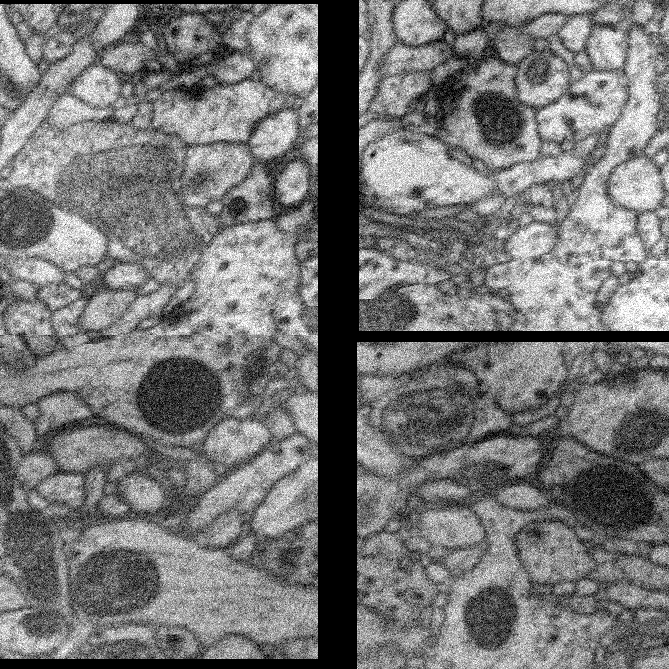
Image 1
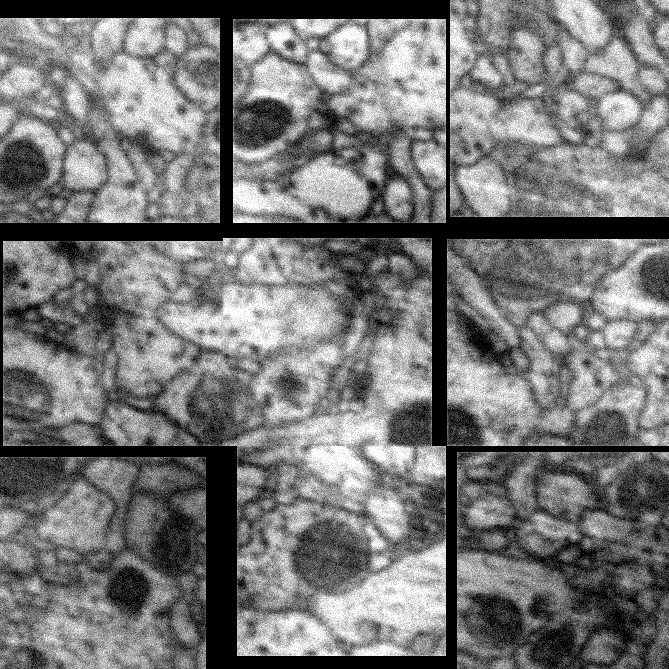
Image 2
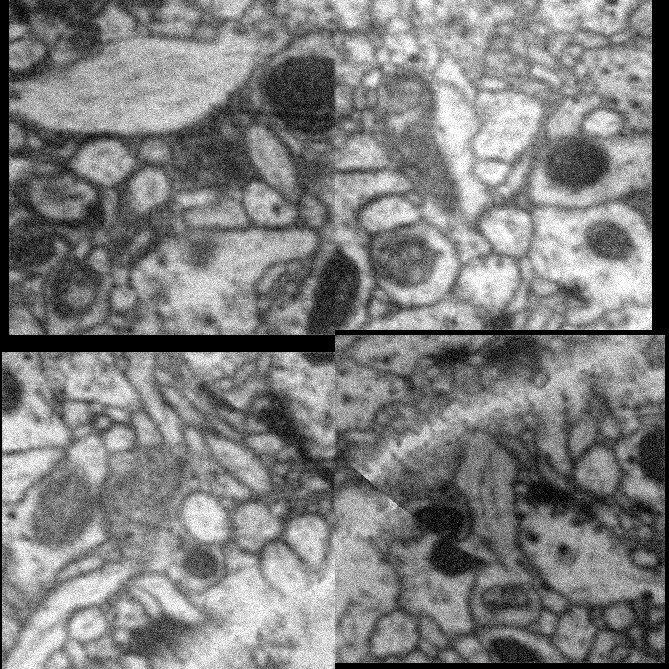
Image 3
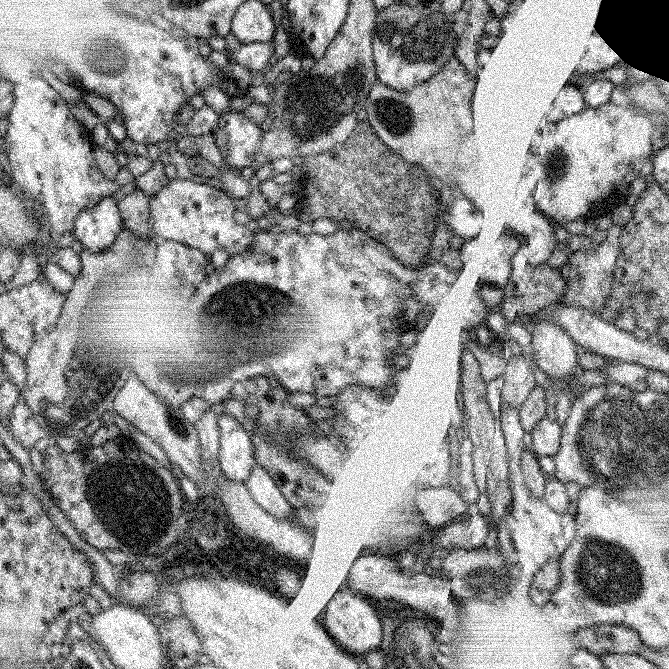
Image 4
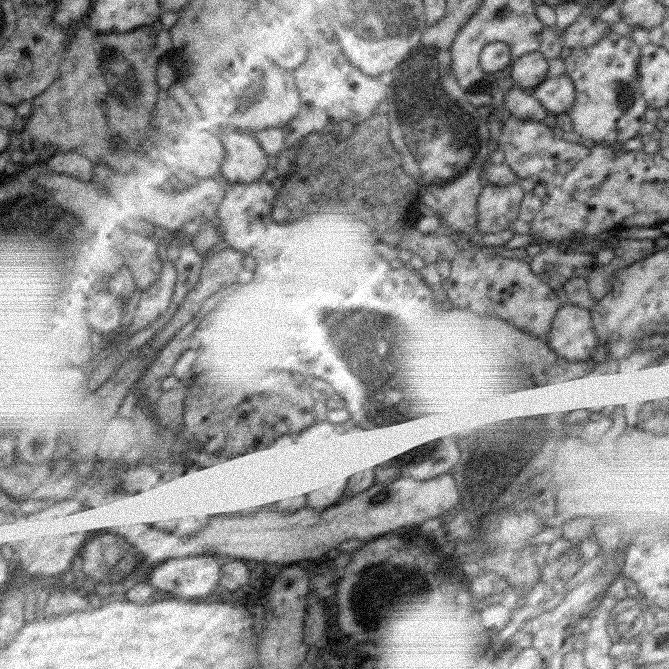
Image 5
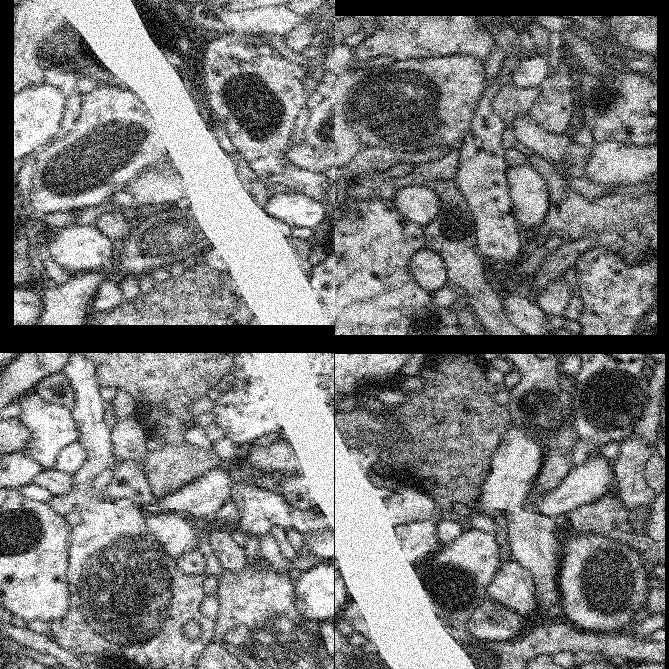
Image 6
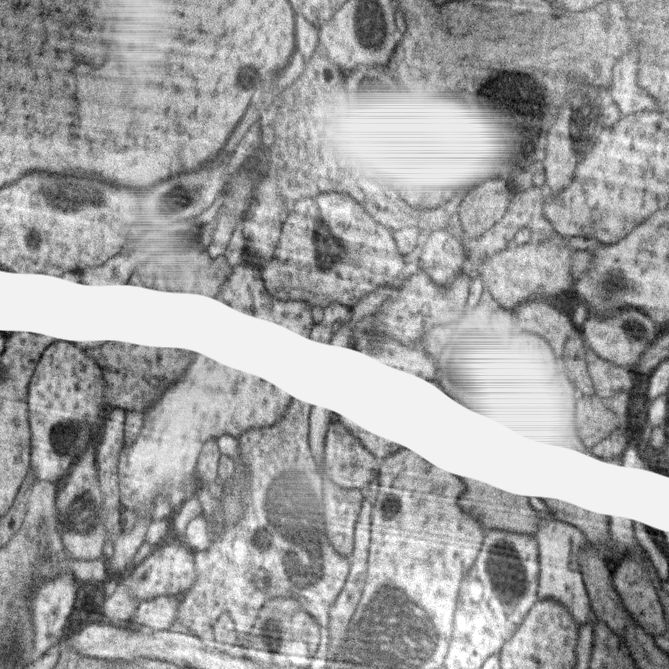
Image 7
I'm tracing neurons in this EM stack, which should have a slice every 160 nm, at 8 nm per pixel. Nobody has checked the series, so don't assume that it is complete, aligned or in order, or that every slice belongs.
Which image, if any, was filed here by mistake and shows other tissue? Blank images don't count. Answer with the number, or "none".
7

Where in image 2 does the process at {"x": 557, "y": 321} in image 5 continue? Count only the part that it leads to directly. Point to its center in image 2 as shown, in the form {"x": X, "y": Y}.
{"x": 144, "y": 433}

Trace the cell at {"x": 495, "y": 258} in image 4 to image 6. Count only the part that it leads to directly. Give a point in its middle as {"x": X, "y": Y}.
{"x": 417, "y": 540}

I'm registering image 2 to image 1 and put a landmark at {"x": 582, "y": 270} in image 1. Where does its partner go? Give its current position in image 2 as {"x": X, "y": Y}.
{"x": 107, "y": 256}

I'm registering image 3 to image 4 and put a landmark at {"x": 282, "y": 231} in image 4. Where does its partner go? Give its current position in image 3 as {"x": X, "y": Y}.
{"x": 392, "y": 380}

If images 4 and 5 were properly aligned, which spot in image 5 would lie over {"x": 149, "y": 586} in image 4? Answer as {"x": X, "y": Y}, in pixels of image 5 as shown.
{"x": 332, "y": 652}

